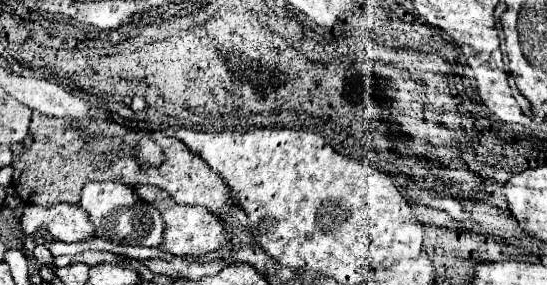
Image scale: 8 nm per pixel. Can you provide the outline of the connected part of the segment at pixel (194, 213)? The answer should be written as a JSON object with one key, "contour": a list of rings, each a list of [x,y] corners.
{"contour":[[[137,185],[135,187],[135,193],[147,201],[147,203],[153,203],[161,215],[163,215],[163,221],[167,225],[165,229],[165,237],[163,237],[163,245],[161,249],[171,253],[171,255],[189,255],[189,257],[201,257],[205,253],[211,253],[211,251],[217,251],[217,249],[223,249],[227,243],[229,243],[229,237],[225,233],[225,229],[221,227],[219,219],[209,213],[205,207],[183,207],[179,203],[175,203],[165,191],[161,191],[159,187],[155,185]]]}

